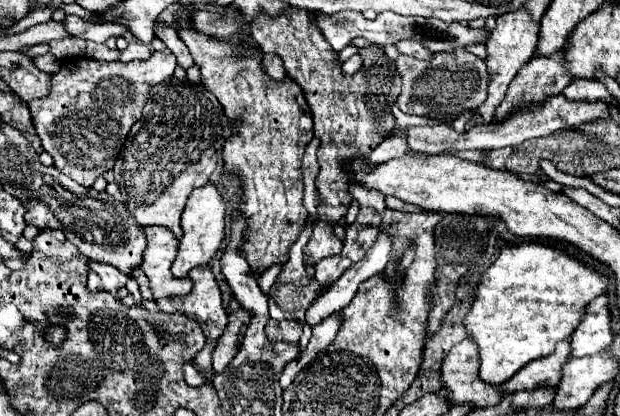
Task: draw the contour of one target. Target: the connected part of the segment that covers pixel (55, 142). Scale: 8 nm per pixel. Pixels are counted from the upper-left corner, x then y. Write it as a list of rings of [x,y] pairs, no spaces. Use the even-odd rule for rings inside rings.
[[[169,50],[153,52],[149,60],[131,60],[127,64],[99,62],[91,58],[65,60],[65,66],[57,74],[53,74],[49,96],[29,102],[33,126],[37,128],[43,148],[53,156],[55,168],[67,174],[69,178],[73,178],[75,182],[79,182],[81,186],[93,186],[95,178],[99,178],[105,170],[113,168],[115,156],[123,148],[131,126],[141,118],[141,110],[149,98],[151,88],[159,82],[173,78],[175,68],[177,68],[177,60]]]

